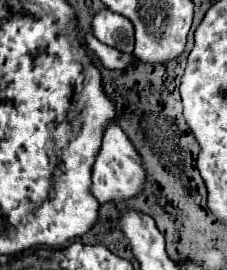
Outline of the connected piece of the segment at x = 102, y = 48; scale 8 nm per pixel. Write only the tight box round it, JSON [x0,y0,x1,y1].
[85,32,133,70]

